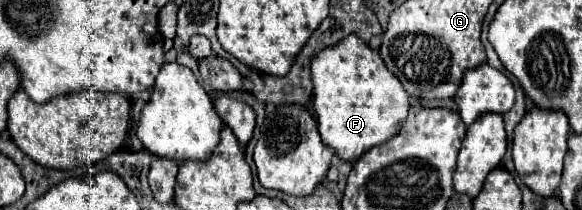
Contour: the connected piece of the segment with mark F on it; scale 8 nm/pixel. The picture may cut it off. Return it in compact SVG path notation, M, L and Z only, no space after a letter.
M346 37L342 45L326 49L314 57L314 109L318 131L324 145L334 149L344 161L358 161L362 153L394 137L406 121L410 99L402 83L386 69L378 51L370 49L358 37Z

